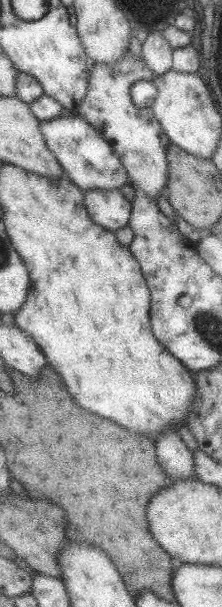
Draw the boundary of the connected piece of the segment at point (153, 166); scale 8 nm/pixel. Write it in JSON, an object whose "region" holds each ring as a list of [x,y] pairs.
{"region":[[[131,52],[116,64],[99,64],[91,62],[89,72],[89,90],[83,102],[77,106],[76,114],[84,118],[113,146],[124,168],[135,186],[139,186],[149,198],[156,200],[167,190],[169,178],[169,161],[167,146],[172,142],[164,134],[160,122],[153,114],[152,107],[138,107],[133,104],[131,87],[138,80],[153,80],[156,74],[141,59]]]}

